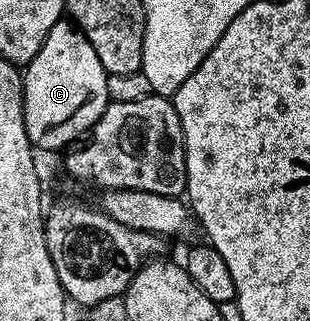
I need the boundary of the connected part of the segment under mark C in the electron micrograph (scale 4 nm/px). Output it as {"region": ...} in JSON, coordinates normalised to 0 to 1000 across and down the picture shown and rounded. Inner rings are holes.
{"region":[[[235,65],[181,69],[155,97],[155,121],[142,121],[142,146],[71,227],[77,383],[100,455],[123,470],[235,455],[287,417],[355,318],[348,231],[323,196],[323,171],[297,159],[297,134]]]}

